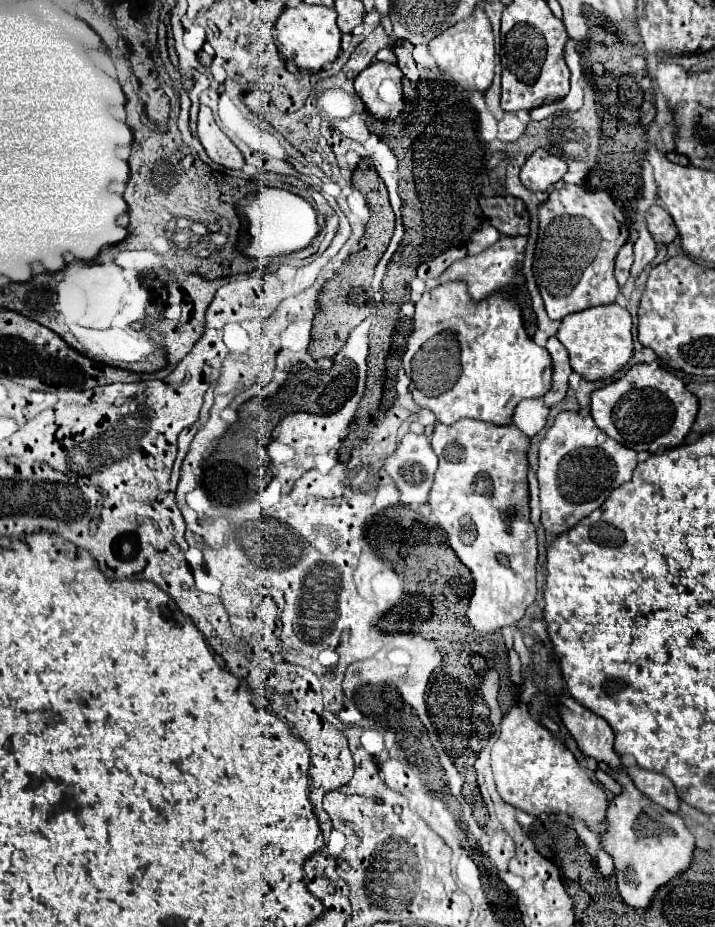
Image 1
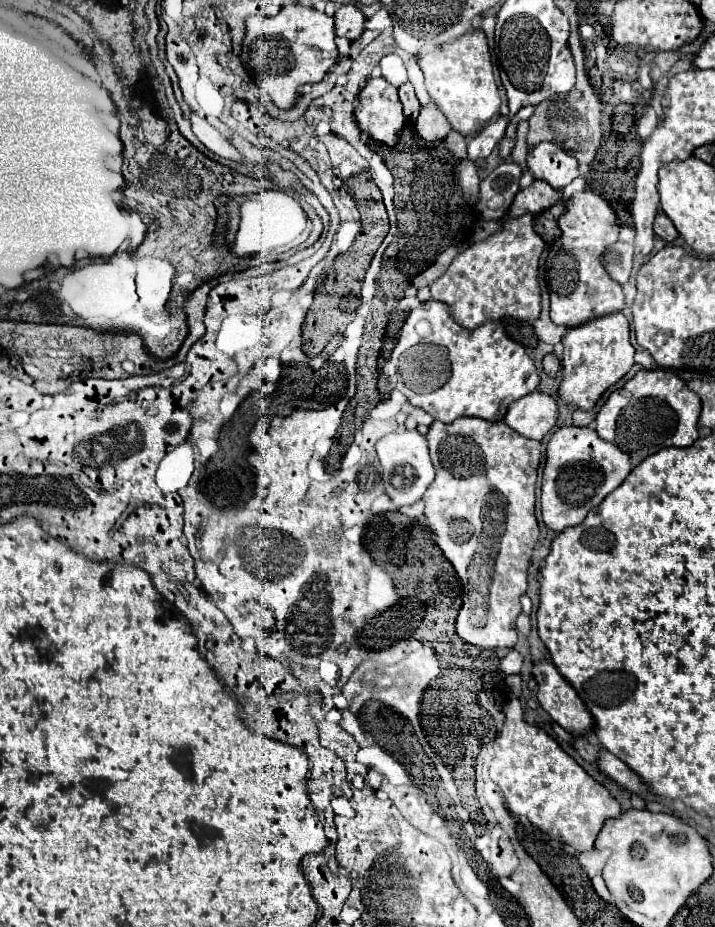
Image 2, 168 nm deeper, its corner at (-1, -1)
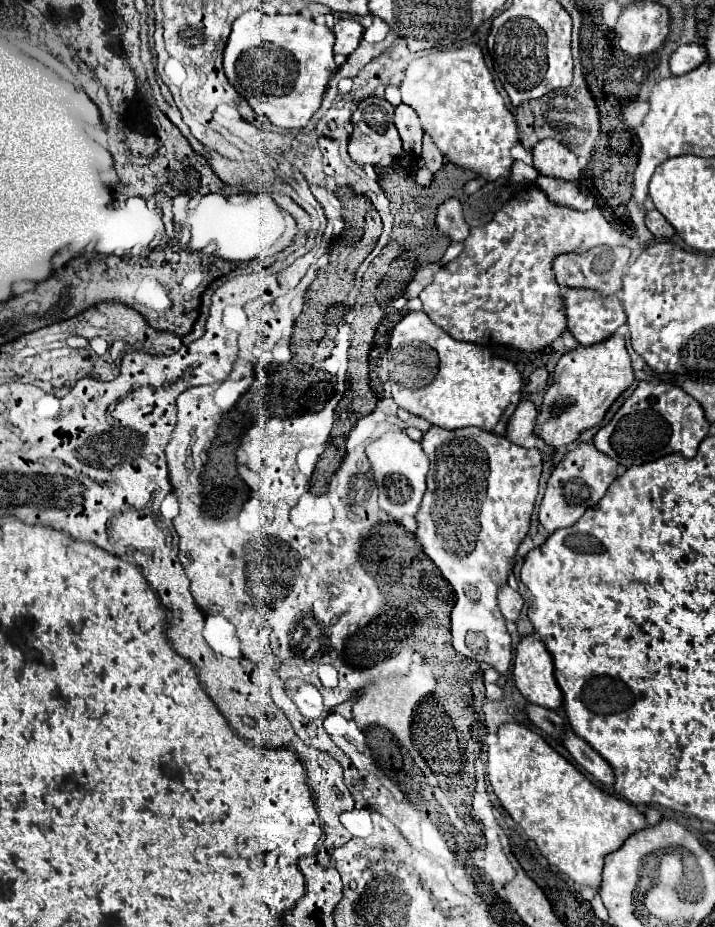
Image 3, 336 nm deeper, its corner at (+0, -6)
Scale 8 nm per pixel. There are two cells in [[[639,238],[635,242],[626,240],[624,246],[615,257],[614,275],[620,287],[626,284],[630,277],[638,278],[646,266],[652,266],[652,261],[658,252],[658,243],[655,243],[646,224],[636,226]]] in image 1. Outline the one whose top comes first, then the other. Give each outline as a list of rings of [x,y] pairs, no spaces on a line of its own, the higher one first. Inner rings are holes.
[[[646,224],[636,226],[639,238],[634,242],[634,261],[630,271],[630,277],[638,278],[646,266],[652,266],[652,261],[658,252],[658,243],[655,243]]]
[[[626,240],[624,246],[617,252],[615,257],[614,275],[620,287],[626,284],[630,278],[630,271],[634,261],[634,243]]]

